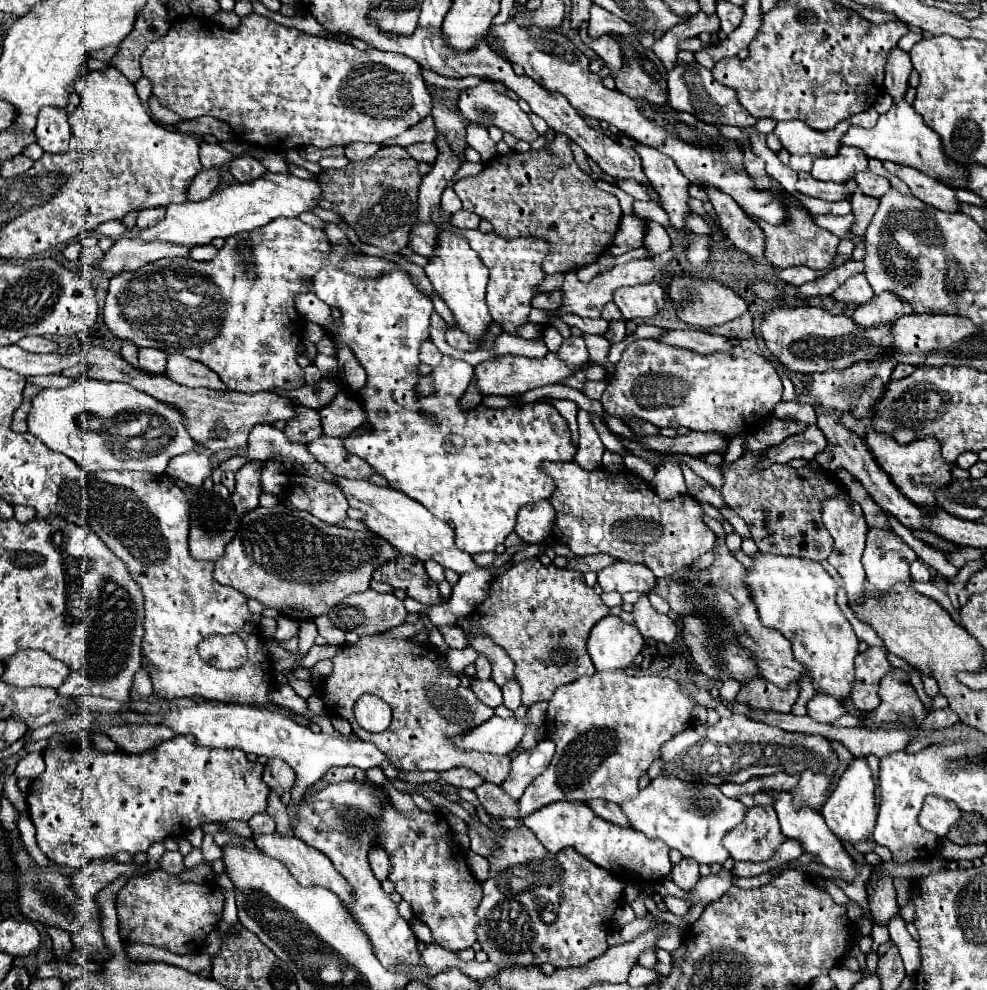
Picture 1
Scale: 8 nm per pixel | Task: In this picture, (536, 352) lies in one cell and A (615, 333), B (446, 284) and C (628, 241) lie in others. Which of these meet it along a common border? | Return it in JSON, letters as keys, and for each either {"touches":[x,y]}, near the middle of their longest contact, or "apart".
{"A":"apart","B":{"touches":[496,342]},"C":"apart"}

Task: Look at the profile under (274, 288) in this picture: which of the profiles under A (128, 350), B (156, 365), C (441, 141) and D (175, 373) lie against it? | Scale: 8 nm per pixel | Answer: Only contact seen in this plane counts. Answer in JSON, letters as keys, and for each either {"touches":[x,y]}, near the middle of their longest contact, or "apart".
{"A":{"touches":[131,342]},"B":{"touches":[154,348]},"C":"apart","D":{"touches":[203,364]}}

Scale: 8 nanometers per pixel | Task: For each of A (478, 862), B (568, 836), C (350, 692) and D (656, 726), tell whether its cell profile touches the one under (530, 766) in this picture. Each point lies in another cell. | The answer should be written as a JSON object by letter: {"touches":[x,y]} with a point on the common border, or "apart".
{"A":"apart","B":"apart","C":{"touches":[509,772]},"D":{"touches":[545,769]}}

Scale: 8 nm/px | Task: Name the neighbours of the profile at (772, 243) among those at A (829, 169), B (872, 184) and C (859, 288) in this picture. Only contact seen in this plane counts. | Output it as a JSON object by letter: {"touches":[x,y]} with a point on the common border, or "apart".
{"A":"apart","B":"apart","C":"apart"}

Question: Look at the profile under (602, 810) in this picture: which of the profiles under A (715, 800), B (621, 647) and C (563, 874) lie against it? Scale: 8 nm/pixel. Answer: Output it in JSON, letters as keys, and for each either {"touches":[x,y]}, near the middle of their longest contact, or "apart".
{"A":{"touches":[624,814]},"B":"apart","C":"apart"}

